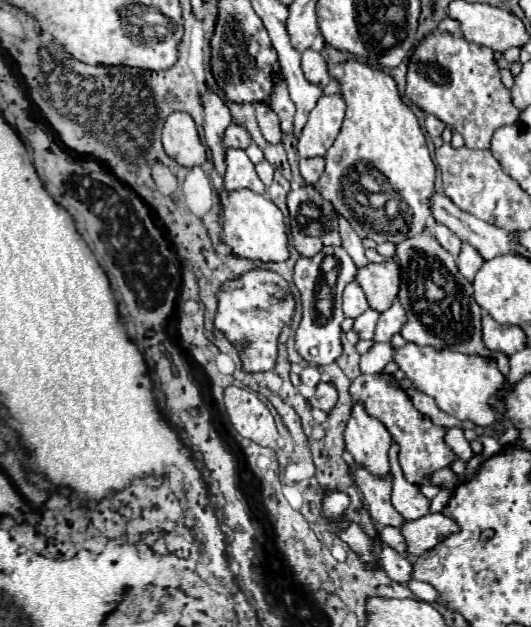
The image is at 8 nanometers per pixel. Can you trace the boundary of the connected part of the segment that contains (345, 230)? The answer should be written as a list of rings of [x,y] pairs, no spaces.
[[[338,216],[340,222],[340,236],[342,236],[342,248],[350,254],[350,258],[354,260],[356,268],[364,268],[364,264],[370,264],[366,258],[366,248],[362,246],[362,238],[352,230],[352,226],[348,224],[346,218]]]

